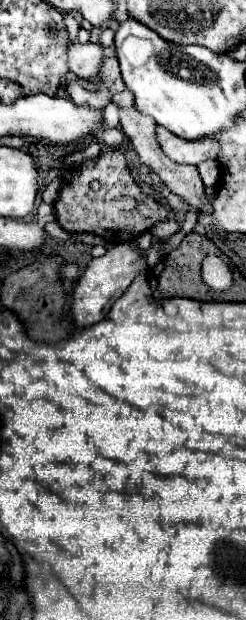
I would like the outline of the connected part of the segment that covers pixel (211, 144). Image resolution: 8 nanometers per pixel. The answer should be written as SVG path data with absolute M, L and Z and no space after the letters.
M156 126L158 142L164 150L164 154L178 162L178 164L200 164L204 160L216 160L220 152L220 142L216 138L204 138L204 140L180 140L180 136L168 132L162 126Z

